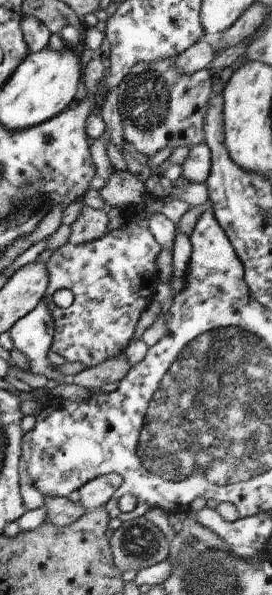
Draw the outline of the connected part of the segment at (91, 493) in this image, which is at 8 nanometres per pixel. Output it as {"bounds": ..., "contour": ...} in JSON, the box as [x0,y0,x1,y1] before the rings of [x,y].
{"bounds":[79,474,122,511],"contour":[[[105,474],[84,483],[79,489],[79,505],[87,511],[105,507],[113,492],[121,485],[122,477],[119,474]]]}

